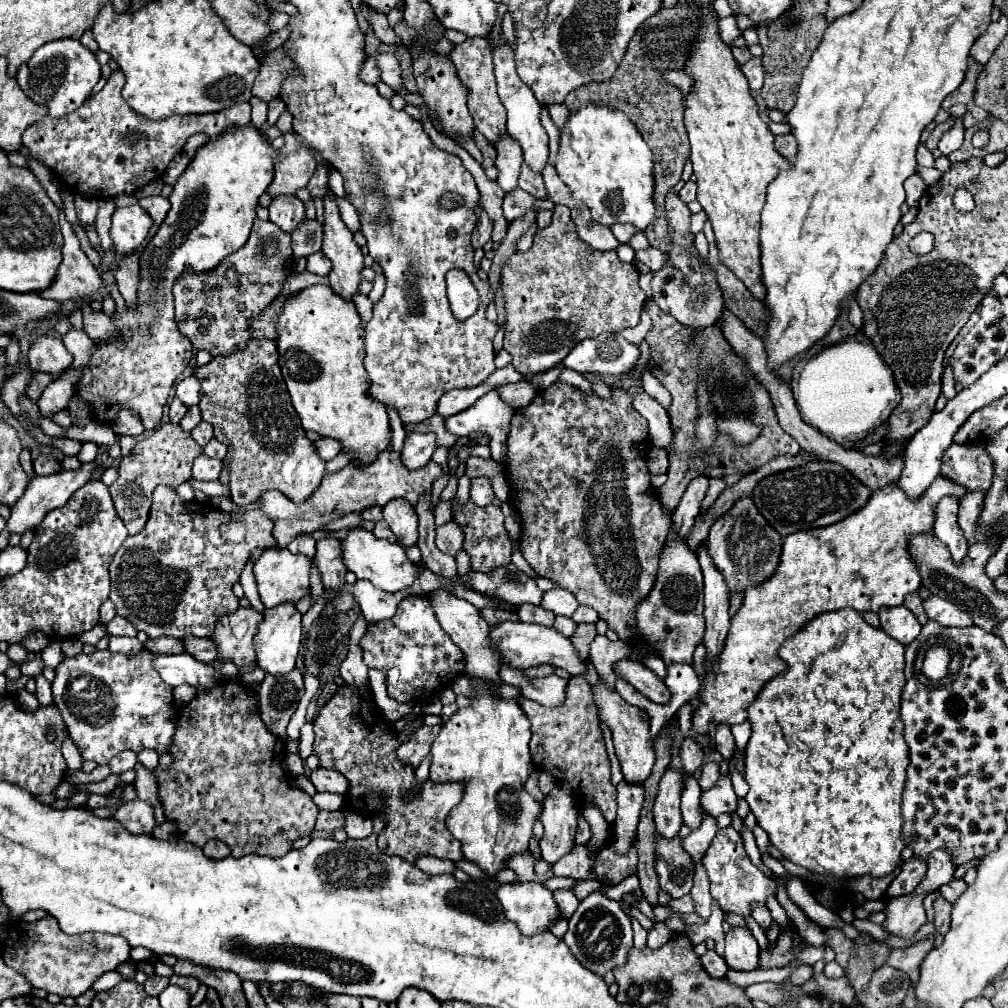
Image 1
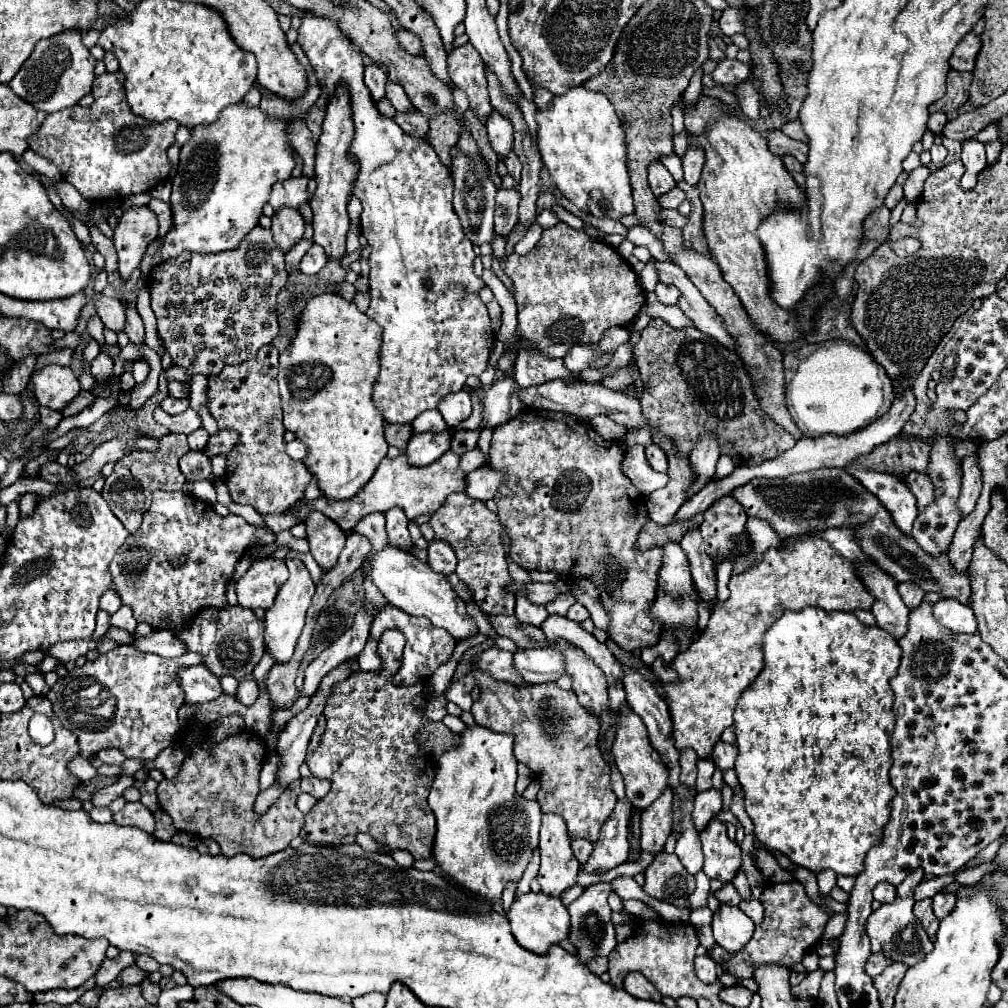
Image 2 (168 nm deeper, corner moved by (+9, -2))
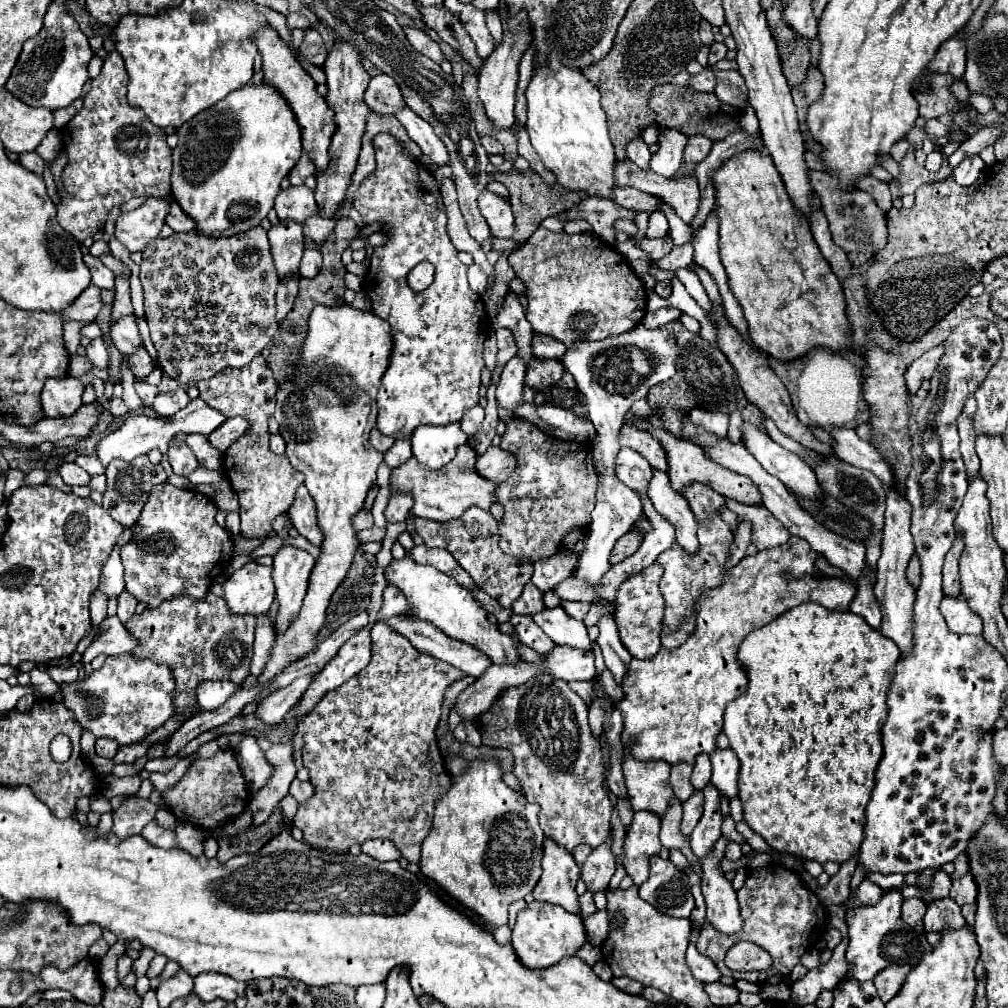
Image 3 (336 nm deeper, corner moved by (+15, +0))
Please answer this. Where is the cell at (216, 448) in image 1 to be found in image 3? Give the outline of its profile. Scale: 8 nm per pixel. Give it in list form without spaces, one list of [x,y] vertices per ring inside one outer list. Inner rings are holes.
[[[229,418],[225,420],[215,432],[209,434],[209,442],[219,450],[225,452],[245,430],[249,428],[249,422],[245,418]]]

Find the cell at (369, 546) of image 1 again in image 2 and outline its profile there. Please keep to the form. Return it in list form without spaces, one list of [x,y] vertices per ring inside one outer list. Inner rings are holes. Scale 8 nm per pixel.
[[[385,548],[375,554],[369,568],[363,566],[363,572],[375,582],[375,586],[383,592],[389,604],[405,610],[411,616],[429,618],[433,626],[445,628],[449,634],[453,634],[455,640],[465,640],[479,634],[479,628],[467,612],[465,602],[457,596],[447,578],[443,574],[435,574],[425,562],[421,562],[411,552],[399,548]]]

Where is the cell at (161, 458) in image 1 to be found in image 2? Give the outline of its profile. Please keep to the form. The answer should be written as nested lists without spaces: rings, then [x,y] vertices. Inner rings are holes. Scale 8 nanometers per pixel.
[[[167,434],[161,440],[161,448],[159,452],[147,452],[147,450],[139,450],[139,452],[131,452],[129,456],[125,456],[123,460],[119,460],[113,468],[113,474],[105,480],[105,488],[103,488],[103,498],[107,500],[109,508],[113,510],[113,514],[123,522],[123,526],[129,532],[135,532],[141,526],[143,514],[149,510],[151,504],[151,494],[155,490],[183,490],[185,486],[185,476],[179,470],[179,458],[189,452],[187,446],[187,436],[185,434]]]

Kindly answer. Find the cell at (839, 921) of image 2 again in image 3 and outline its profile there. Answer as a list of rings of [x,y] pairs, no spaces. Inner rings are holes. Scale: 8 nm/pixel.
[[[889,890],[875,906],[861,906],[855,910],[847,910],[845,922],[849,928],[849,948],[845,958],[851,964],[847,978],[857,978],[861,982],[873,980],[877,972],[891,964],[909,964],[915,966],[921,956],[933,950],[929,942],[925,942],[923,934],[917,934],[909,924],[901,920],[901,904],[903,896],[899,890]]]

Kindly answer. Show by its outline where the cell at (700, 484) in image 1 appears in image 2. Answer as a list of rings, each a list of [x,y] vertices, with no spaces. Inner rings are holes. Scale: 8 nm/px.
[[[711,432],[701,434],[699,442],[693,446],[691,456],[689,456],[695,474],[699,474],[699,478],[697,478],[697,482],[695,482],[695,488],[689,490],[689,492],[691,492],[689,496],[697,494],[699,488],[705,486],[705,484],[711,480],[711,476],[715,474],[715,464],[717,464],[717,460],[719,460],[719,454],[721,454],[721,450],[719,450],[717,436],[711,434]]]

